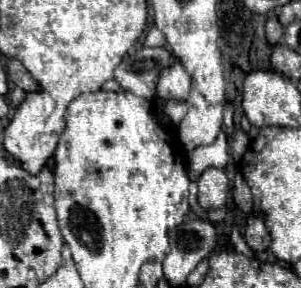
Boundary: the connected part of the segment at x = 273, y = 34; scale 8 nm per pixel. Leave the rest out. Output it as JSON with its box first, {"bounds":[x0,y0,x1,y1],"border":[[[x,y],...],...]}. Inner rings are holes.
{"bounds":[265,17,285,45],"border":[[[273,17],[273,19],[269,19],[269,21],[265,23],[265,33],[267,33],[269,43],[271,43],[271,45],[277,45],[277,43],[281,43],[281,39],[283,39],[285,27]]]}

